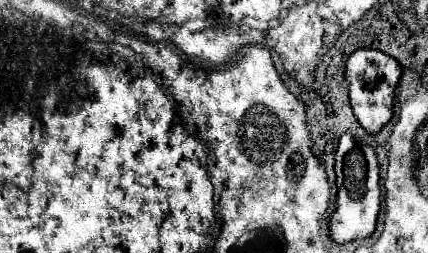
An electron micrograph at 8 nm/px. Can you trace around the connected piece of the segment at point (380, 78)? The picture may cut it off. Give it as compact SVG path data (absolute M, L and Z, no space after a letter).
M358 49L350 55L348 67L346 67L346 81L350 89L350 103L354 109L354 115L358 123L368 133L378 133L390 119L392 119L392 103L394 103L394 91L400 81L402 69L396 59L382 51L374 49Z

